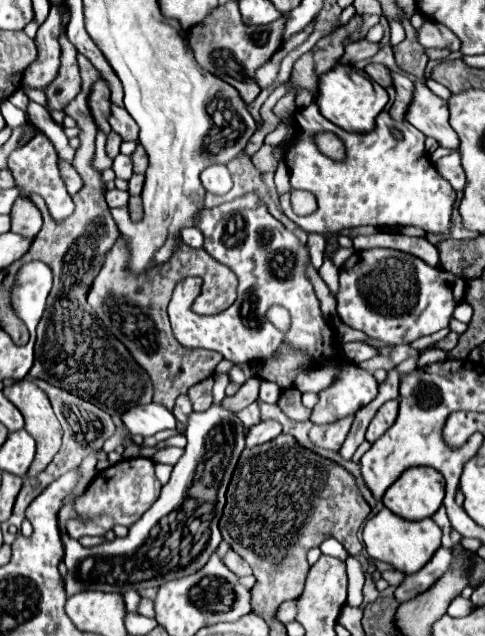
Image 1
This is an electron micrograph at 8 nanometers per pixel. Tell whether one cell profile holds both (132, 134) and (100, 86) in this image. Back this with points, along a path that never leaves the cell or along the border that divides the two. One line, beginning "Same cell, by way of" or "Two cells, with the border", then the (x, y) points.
Two cells, with the border (111, 104), (111, 113), (109, 113), (108, 118), (109, 125), (111, 126), (111, 131)

